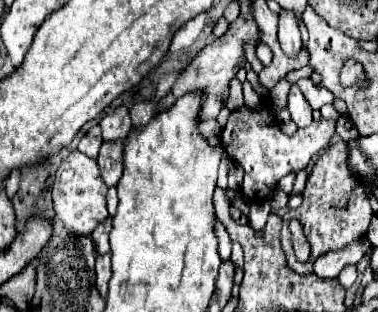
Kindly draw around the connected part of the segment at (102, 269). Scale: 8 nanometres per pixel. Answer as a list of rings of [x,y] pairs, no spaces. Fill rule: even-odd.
[[[110,252],[100,254],[96,258],[96,286],[100,290],[100,296],[108,296],[108,280],[110,280]]]

